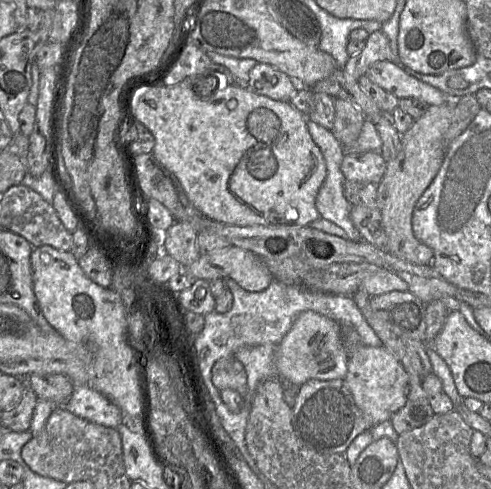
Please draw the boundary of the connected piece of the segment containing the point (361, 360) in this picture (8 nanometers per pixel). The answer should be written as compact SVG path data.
M360 346L350 354L345 381L357 407L365 418L375 426L389 420L402 408L408 395L408 374L396 357L384 346Z

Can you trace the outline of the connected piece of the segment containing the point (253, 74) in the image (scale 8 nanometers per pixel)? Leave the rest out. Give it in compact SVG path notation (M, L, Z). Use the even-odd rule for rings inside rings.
M260 62L251 69L246 86L259 95L280 101L289 101L301 87L284 72Z

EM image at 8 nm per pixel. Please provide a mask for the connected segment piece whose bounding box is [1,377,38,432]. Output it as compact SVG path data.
M29 377L23 382L23 394L20 402L12 409L2 412L1 426L4 430L24 432L30 429L37 395L29 385Z

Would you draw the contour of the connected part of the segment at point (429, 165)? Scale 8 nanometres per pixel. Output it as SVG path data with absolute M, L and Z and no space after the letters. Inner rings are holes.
M454 101L442 105L430 105L424 115L416 119L409 130L402 135L401 148L394 159L389 161L386 171L377 184L377 207L379 208L387 235L386 251L413 264L431 265L433 250L419 241L412 228L413 210L418 199L437 175L445 157L444 136L448 130L454 110Z

